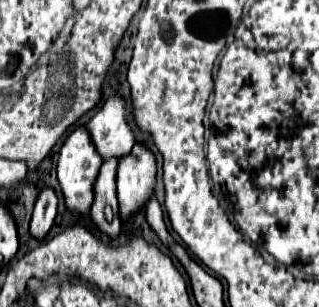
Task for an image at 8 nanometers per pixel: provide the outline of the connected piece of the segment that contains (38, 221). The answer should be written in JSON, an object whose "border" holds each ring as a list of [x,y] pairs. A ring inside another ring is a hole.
{"border":[[[44,188],[34,204],[34,214],[32,214],[32,222],[30,222],[30,234],[36,240],[44,240],[46,234],[50,232],[54,218],[56,218],[56,206],[58,206],[58,198],[54,194],[52,188]]]}

